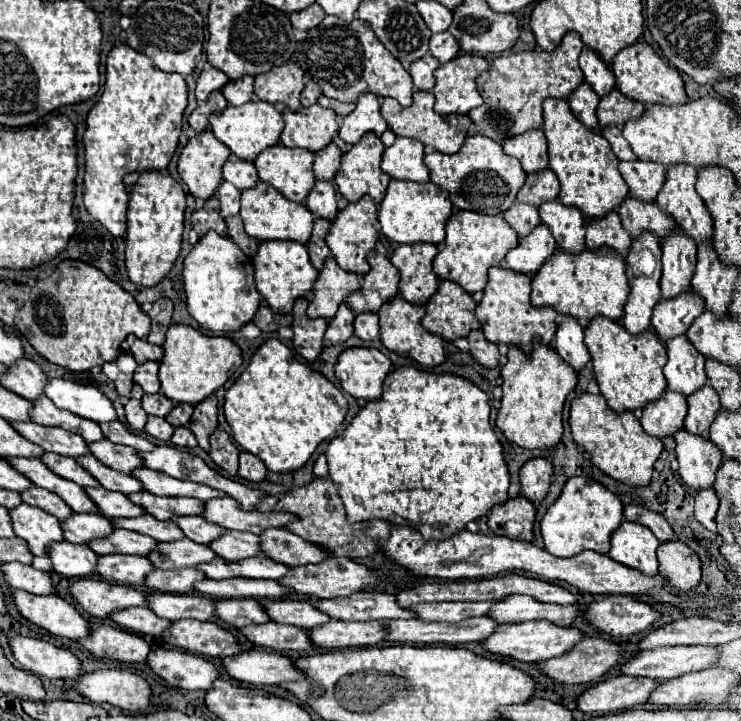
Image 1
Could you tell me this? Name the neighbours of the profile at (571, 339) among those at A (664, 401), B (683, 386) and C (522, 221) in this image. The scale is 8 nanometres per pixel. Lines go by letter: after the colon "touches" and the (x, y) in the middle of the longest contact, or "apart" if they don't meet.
A: apart
B: apart
C: apart

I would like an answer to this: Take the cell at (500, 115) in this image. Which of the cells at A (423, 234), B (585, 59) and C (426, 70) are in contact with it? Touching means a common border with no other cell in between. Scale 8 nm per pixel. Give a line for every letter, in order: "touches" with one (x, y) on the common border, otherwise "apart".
A: apart
B: touches (579, 65)
C: apart

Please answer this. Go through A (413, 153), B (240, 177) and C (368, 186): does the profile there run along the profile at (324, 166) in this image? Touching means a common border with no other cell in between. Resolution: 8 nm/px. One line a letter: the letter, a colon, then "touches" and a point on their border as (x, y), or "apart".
A: apart
B: apart
C: touches (338, 168)

